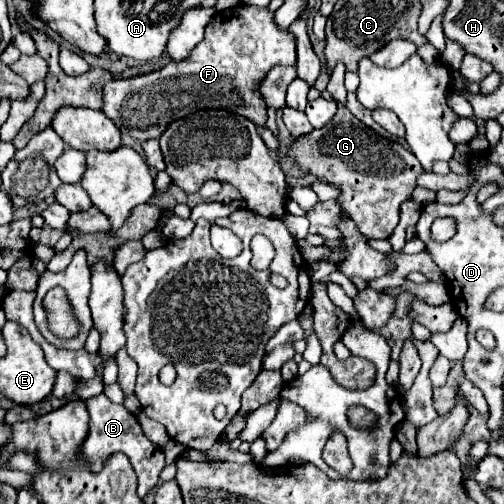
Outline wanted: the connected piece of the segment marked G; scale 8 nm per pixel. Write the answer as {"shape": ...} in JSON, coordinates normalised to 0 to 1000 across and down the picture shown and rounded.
{"shape":[[[687,210],[671,214],[651,250],[587,274],[575,310],[603,337],[679,373],[679,389],[671,393],[675,413],[706,440],[710,456],[726,472],[778,468],[790,444],[794,405],[817,389],[825,353],[841,341],[813,298],[802,298],[794,286],[770,282],[738,262],[702,226],[694,226]]]}

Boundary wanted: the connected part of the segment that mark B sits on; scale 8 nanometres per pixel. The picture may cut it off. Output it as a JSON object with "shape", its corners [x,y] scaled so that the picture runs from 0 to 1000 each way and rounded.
{"shape":[[[206,782],[175,794],[171,802],[179,817],[179,857],[163,881],[163,913],[175,921],[175,933],[187,940],[198,937],[206,917],[226,901],[226,893],[238,893],[254,905],[274,944],[274,984],[286,988],[317,952],[317,937],[329,925],[325,897],[286,865],[270,825],[262,825],[242,802],[222,802]]]}

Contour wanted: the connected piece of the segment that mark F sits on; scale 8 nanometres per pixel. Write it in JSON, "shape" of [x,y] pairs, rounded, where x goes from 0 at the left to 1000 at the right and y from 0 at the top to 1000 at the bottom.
{"shape":[[[476,8],[468,16],[452,16],[429,24],[409,52],[405,79],[377,103],[377,111],[361,123],[333,123],[321,139],[250,155],[250,159],[218,159],[206,167],[202,183],[202,222],[238,254],[242,266],[258,266],[262,274],[286,282],[298,274],[317,274],[329,250],[353,234],[365,234],[397,214],[440,214],[468,222],[500,238],[516,254],[516,155],[524,151],[524,135],[540,135],[548,127],[583,131],[587,127],[587,75],[556,56],[544,44],[544,24],[532,16],[508,16]]]}

